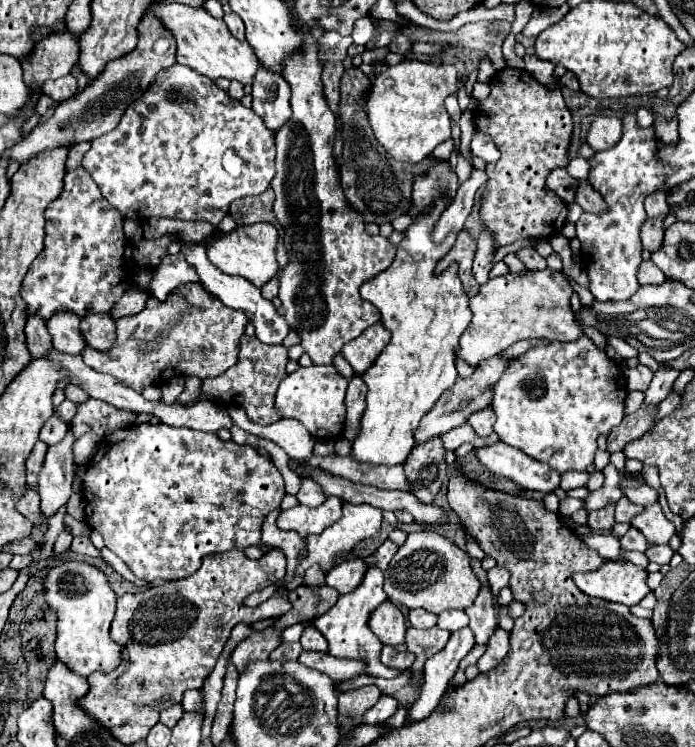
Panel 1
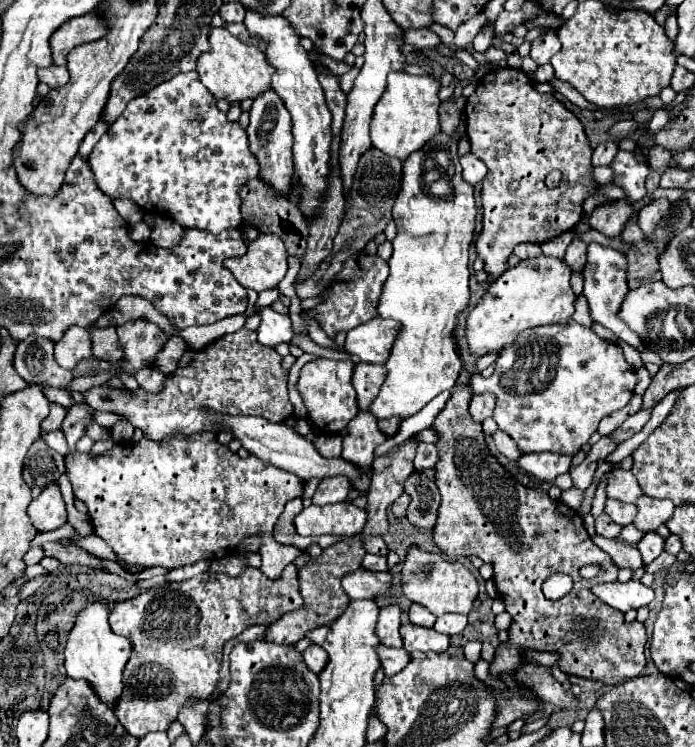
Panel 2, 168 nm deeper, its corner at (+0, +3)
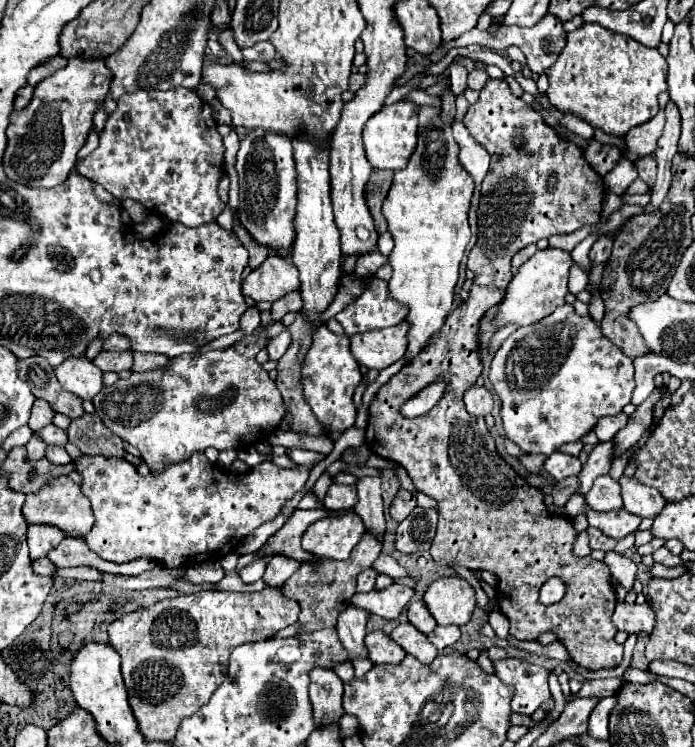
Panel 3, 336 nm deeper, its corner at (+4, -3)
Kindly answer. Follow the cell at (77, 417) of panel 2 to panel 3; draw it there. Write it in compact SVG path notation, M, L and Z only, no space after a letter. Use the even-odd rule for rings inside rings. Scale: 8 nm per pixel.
M49 424L45 426L41 432L41 438L47 442L47 444L55 444L55 446L65 446L69 440L67 440L67 432L57 428L55 424Z

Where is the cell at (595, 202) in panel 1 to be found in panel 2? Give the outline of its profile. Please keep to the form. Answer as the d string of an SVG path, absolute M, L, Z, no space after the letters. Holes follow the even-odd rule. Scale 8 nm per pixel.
M645 198L641 202L637 202L637 206L629 206L629 202L625 200L617 200L617 202L609 202L603 206L597 206L593 210L593 214L589 216L589 224L593 230L605 234L607 238L617 238L621 236L629 214L633 214L633 210L641 210L645 204Z

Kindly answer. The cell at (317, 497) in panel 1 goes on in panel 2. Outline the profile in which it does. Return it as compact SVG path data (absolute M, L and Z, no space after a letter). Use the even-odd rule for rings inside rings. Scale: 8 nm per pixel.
M335 476L335 478L323 478L315 496L313 504L325 506L325 504L337 504L347 500L347 494L351 490L351 482L345 476Z

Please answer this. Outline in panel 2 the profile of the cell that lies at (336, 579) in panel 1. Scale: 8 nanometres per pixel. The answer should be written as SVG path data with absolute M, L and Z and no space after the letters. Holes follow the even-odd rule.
M359 568L353 574L347 574L341 580L347 596L351 600L377 600L379 596L387 596L391 590L391 574L389 572L369 572Z

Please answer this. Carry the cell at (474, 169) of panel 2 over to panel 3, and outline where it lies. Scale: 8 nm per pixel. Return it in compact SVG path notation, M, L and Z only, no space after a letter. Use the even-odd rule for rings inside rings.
M455 120L451 128L453 128L455 142L457 142L459 148L461 148L461 150L459 150L459 162L461 162L461 166L469 172L469 176L473 178L475 184L481 184L483 178L485 178L485 174L487 174L487 170L489 170L489 154L485 154L485 152L483 152L485 148L481 148L481 146L469 136L469 132L467 132L467 128L465 128L463 122Z

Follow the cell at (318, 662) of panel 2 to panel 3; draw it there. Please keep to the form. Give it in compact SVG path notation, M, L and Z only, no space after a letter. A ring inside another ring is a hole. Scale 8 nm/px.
M313 668L311 670L311 684L309 684L309 698L313 704L315 724L329 724L329 720L337 720L343 716L341 696L343 696L343 682L341 678L329 668Z

